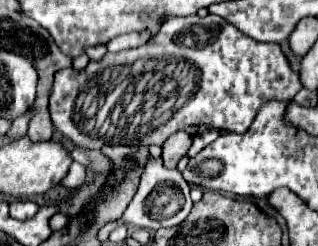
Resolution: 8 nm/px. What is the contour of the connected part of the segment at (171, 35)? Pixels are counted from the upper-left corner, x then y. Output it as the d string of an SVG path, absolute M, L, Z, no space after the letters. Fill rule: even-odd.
M186 16L168 18L164 26L144 44L132 50L116 54L106 52L100 62L90 60L84 70L64 68L54 76L54 90L50 96L50 116L56 130L70 138L76 146L90 150L106 144L128 144L128 146L162 146L170 134L186 130L192 136L202 134L206 128L220 128L242 134L252 124L258 108L276 98L288 100L300 92L300 76L292 72L286 56L278 44L252 42L244 38L240 30L228 26L220 16ZM104 72L104 92L100 92L100 76ZM88 80L88 108L78 108L76 100L82 94Z

